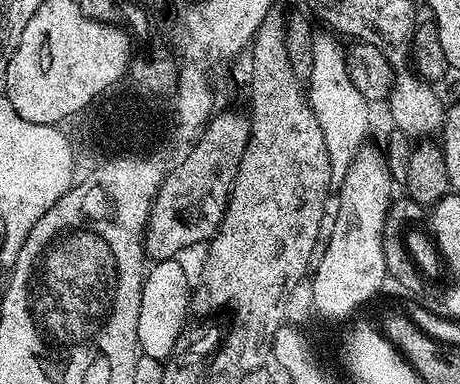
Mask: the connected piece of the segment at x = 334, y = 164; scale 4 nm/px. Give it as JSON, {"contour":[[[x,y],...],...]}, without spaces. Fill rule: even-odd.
{"contour":[[[319,34],[314,40],[312,53],[312,71],[308,80],[308,98],[310,108],[316,113],[316,121],[320,121],[320,130],[324,133],[324,145],[328,145],[328,161],[330,162],[331,184],[340,185],[354,163],[354,158],[363,150],[366,130],[370,127],[371,104],[352,85],[352,77],[348,77],[344,47],[333,34]]]}

